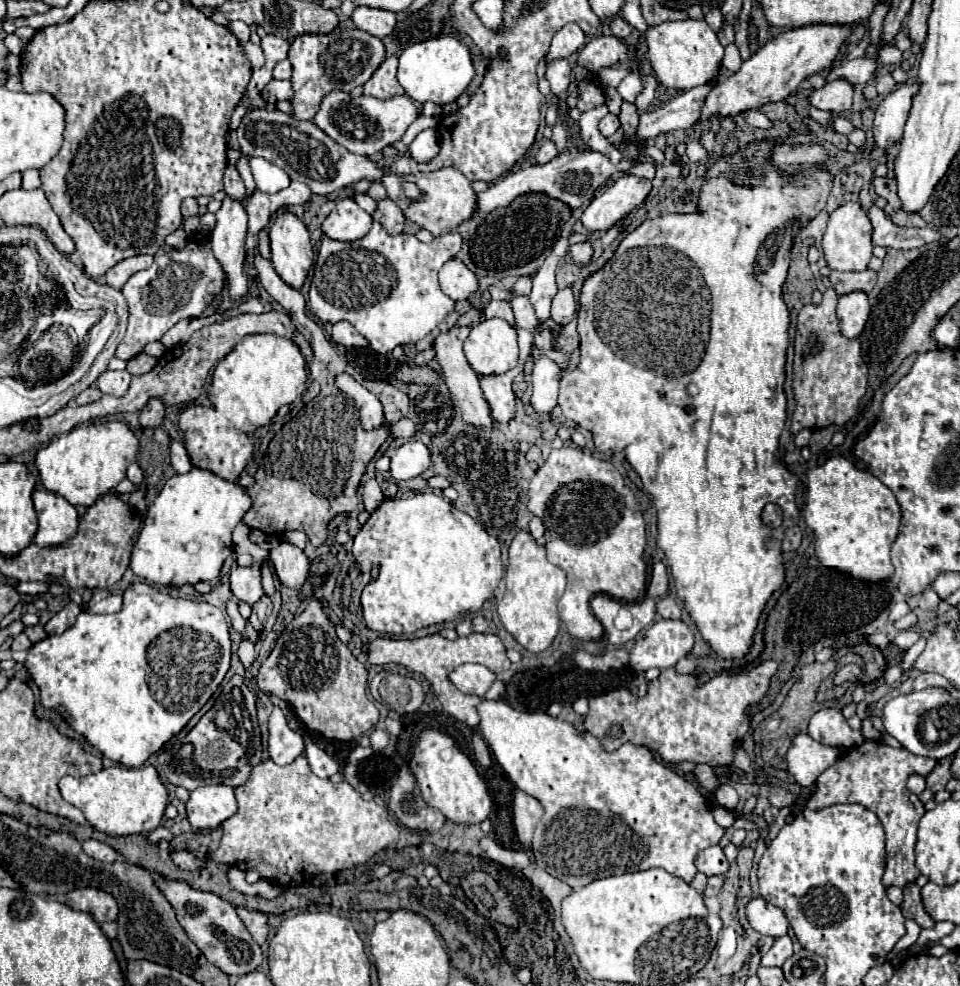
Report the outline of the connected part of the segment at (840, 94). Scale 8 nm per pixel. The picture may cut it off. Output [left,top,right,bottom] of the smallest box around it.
[809,78,853,114]

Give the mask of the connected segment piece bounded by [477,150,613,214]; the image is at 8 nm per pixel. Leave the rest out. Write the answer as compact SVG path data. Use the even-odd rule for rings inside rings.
M583 150L583 152L577 152L573 158L571 158L571 152L561 152L547 164L533 164L533 166L521 168L515 174L507 174L499 182L491 184L485 192L479 192L477 194L477 214L489 214L491 210L499 206L507 206L507 202L513 202L519 194L531 194L535 190L543 190L545 194L563 198L563 202L567 202L571 210L575 210L575 208L581 208L585 202L589 202L595 196L595 190L611 174L613 174L613 164L601 152Z

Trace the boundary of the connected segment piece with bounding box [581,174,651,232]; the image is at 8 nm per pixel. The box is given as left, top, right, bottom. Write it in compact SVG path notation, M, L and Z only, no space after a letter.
M623 174L583 210L581 222L591 232L607 232L615 222L635 210L651 192L651 180Z

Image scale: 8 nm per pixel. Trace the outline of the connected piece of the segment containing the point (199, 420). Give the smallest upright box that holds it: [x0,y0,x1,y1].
[179,334,307,482]

